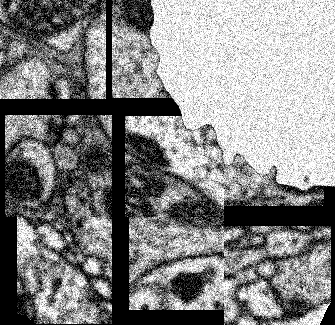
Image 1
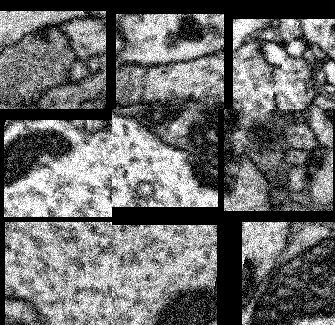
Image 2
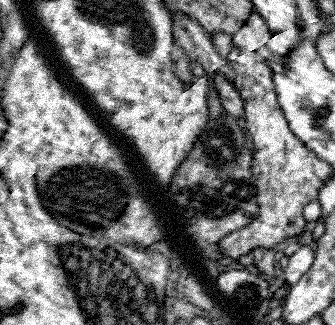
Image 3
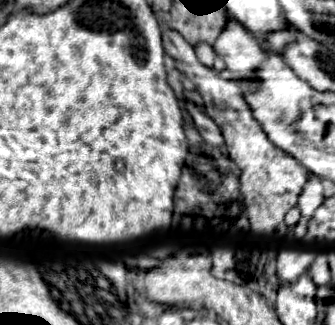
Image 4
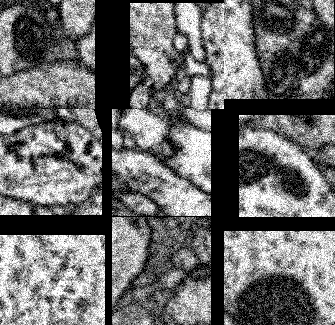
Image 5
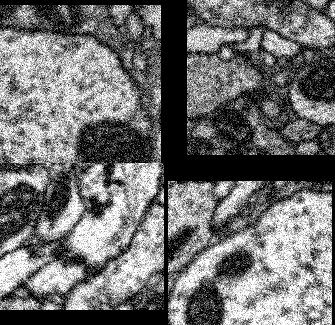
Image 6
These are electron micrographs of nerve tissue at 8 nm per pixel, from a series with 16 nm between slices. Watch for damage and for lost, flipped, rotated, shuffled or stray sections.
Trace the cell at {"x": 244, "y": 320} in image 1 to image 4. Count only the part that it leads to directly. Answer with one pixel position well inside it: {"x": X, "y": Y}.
{"x": 277, "y": 40}

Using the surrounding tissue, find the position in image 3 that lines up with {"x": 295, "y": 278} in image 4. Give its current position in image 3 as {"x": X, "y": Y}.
{"x": 304, "y": 322}

